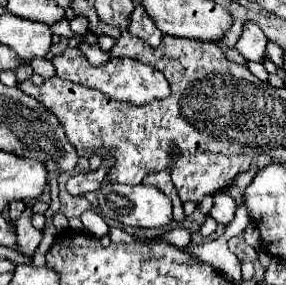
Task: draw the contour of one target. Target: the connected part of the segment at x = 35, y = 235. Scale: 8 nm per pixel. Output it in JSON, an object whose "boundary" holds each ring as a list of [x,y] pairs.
{"boundary":[[[27,205],[21,219],[17,221],[17,241],[19,241],[19,253],[25,253],[25,255],[33,255],[43,233],[37,231],[33,225],[31,225],[31,217],[33,217],[33,211],[31,207]]]}

